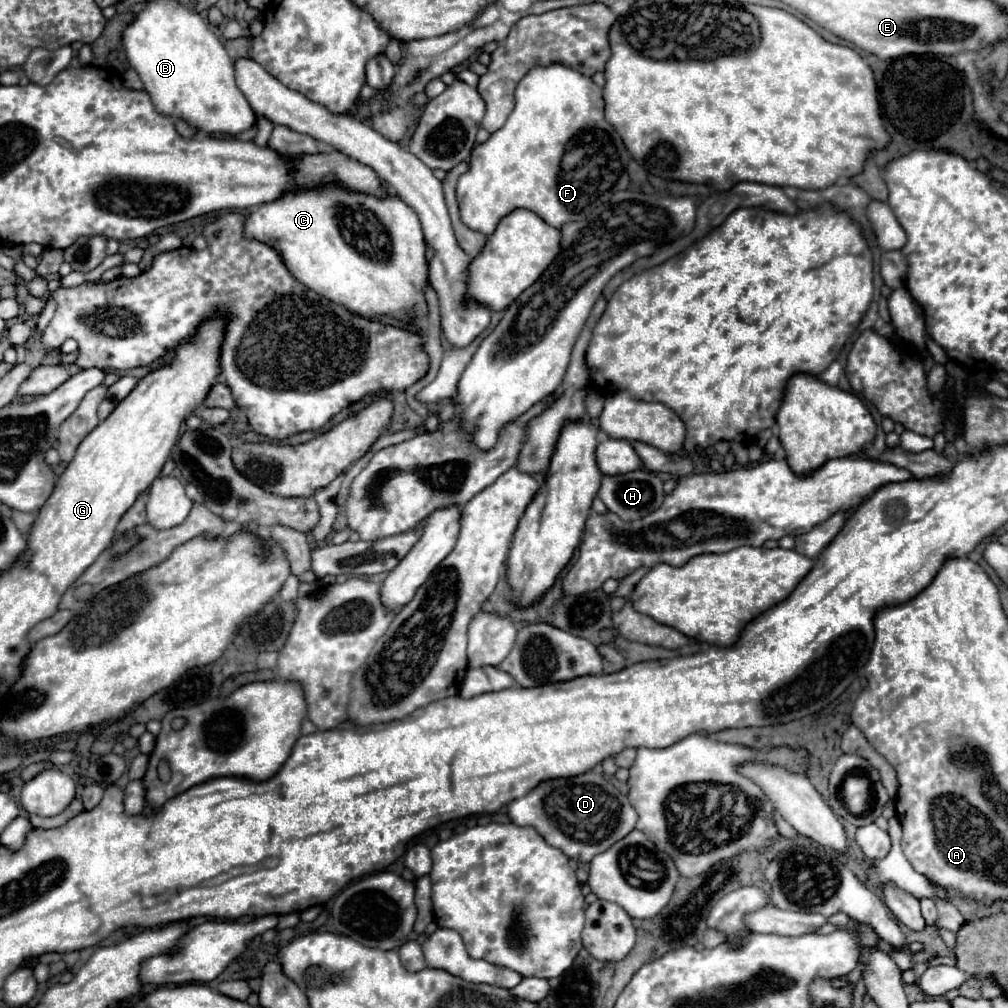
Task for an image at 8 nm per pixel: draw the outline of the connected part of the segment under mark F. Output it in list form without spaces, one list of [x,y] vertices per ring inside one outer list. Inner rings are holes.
[[[565,65],[533,67],[515,89],[515,109],[507,123],[473,149],[469,159],[471,167],[459,177],[457,203],[461,221],[473,231],[491,235],[505,215],[515,209],[529,209],[545,223],[559,229],[565,223],[585,219],[597,205],[609,201],[613,191],[627,189],[627,161],[629,151],[615,129],[605,121],[603,89],[589,77]],[[569,155],[571,163],[565,163],[565,157]]]

